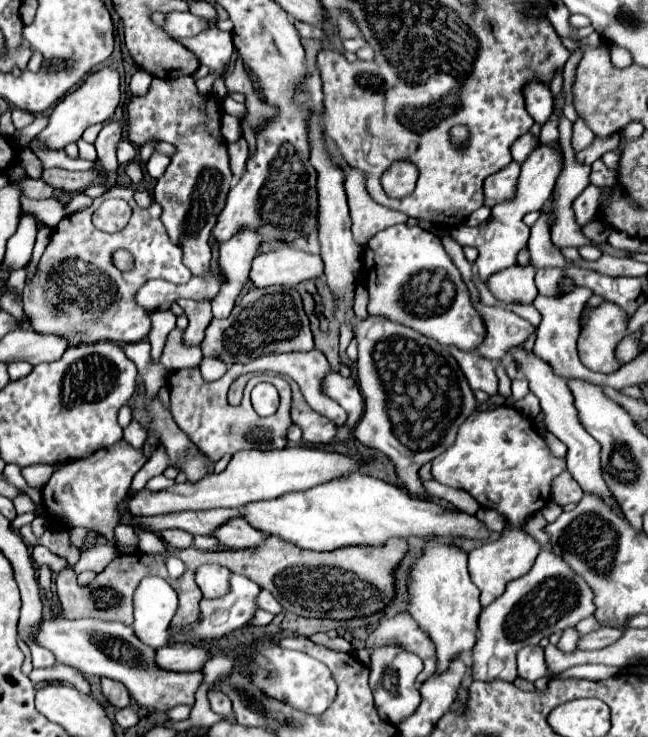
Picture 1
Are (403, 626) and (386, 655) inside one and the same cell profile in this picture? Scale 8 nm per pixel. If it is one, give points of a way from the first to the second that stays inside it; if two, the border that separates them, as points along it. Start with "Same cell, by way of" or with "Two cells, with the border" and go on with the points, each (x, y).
Two cells, with the border (399, 644), (409, 649), (409, 652), (414, 652), (417, 656), (420, 656), (423, 661), (423, 671), (417, 676), (416, 681)

